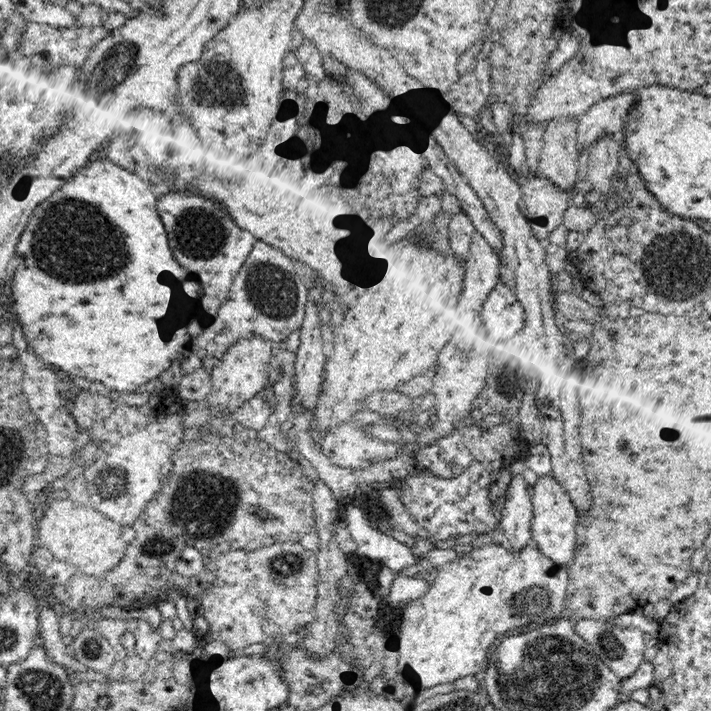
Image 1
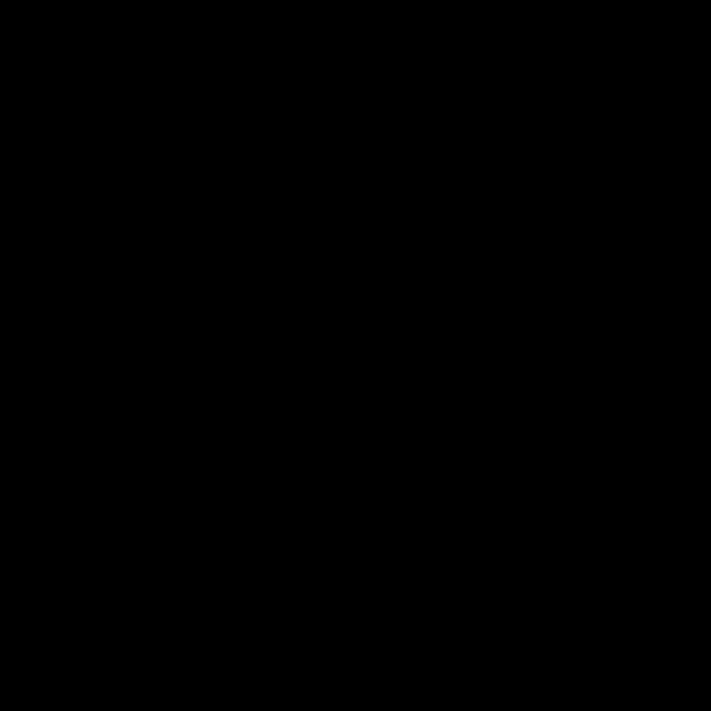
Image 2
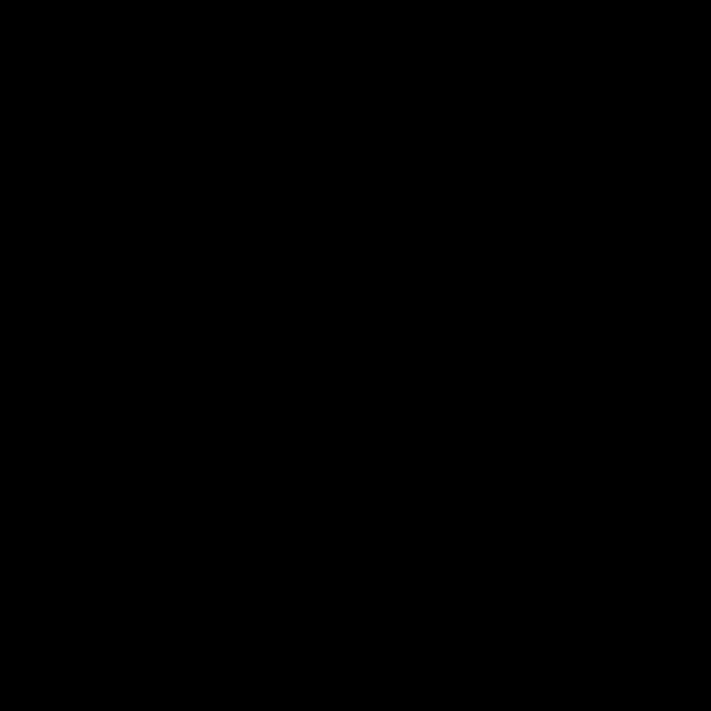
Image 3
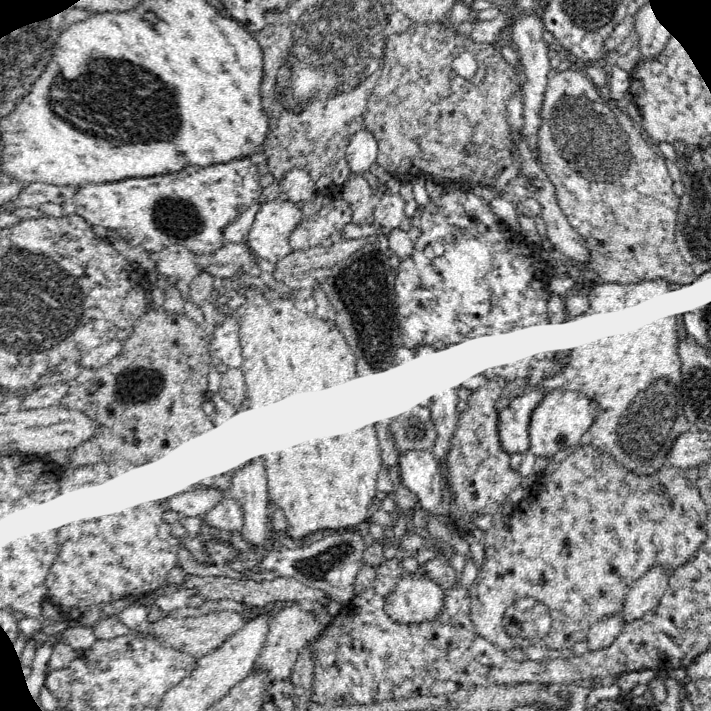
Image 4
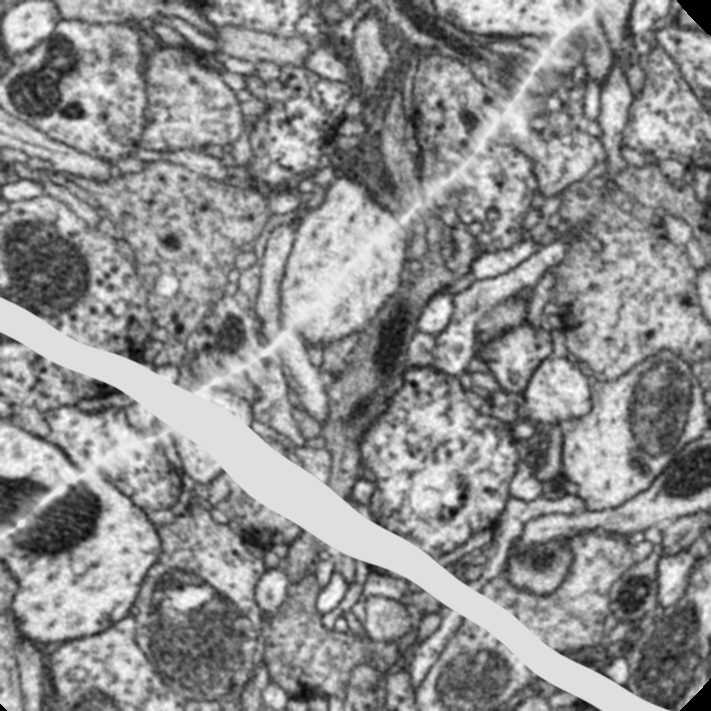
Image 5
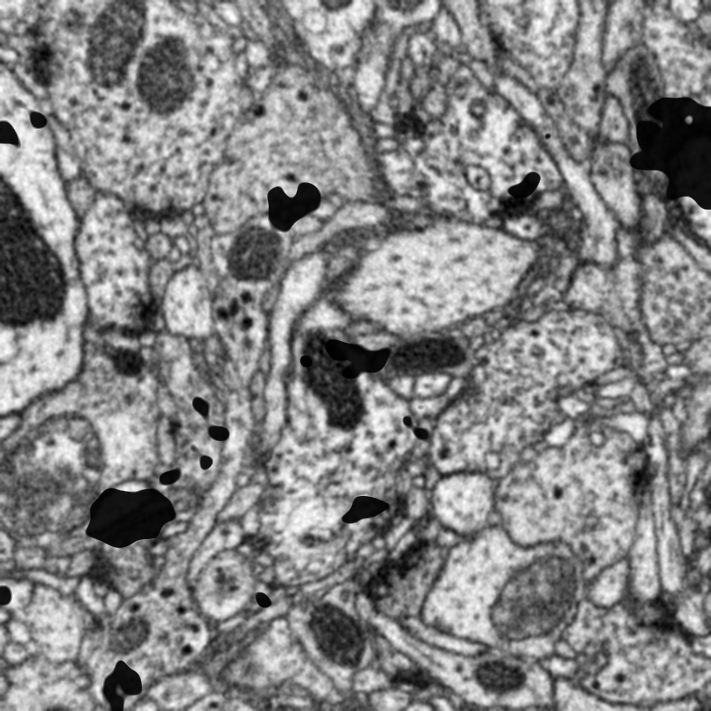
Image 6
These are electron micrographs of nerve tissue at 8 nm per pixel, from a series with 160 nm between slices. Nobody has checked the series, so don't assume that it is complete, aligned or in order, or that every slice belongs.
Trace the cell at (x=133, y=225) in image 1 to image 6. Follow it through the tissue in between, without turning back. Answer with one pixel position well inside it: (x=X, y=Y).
(x=23, y=317)

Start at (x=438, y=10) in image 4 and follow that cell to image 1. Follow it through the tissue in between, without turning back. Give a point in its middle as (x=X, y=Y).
(x=76, y=533)

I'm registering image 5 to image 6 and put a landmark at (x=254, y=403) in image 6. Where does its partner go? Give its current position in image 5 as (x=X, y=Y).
(x=306, y=438)

